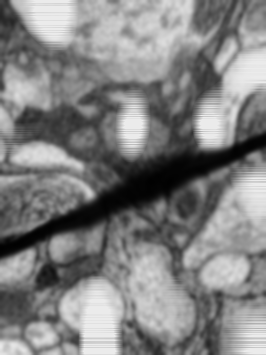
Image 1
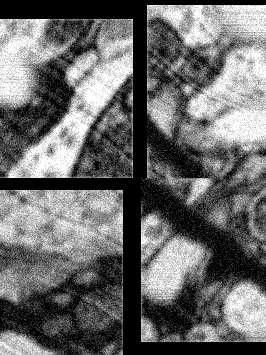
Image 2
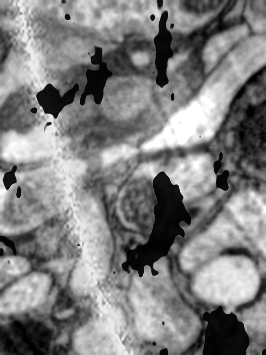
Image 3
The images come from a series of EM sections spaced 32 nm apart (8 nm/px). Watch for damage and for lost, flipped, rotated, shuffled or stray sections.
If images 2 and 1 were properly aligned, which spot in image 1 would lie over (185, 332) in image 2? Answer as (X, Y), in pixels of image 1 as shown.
(23, 327)

